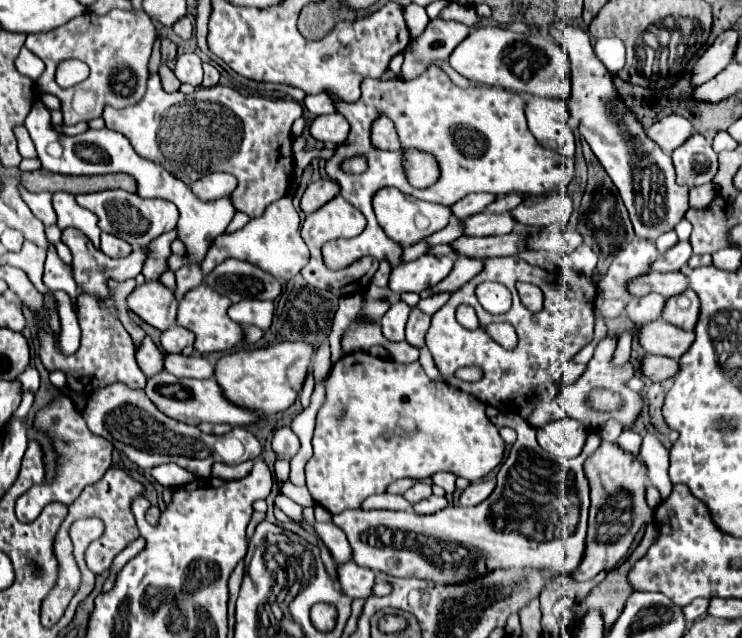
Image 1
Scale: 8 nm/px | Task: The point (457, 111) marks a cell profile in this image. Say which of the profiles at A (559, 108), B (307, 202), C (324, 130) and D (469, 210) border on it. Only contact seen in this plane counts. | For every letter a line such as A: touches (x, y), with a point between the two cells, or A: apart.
A: touches (532, 133)
B: touches (337, 183)
C: touches (349, 125)
D: touches (475, 192)

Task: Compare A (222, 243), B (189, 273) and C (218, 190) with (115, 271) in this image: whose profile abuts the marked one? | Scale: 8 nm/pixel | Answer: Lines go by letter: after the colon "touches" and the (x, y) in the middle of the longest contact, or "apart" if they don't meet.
A: apart
B: apart
C: apart

